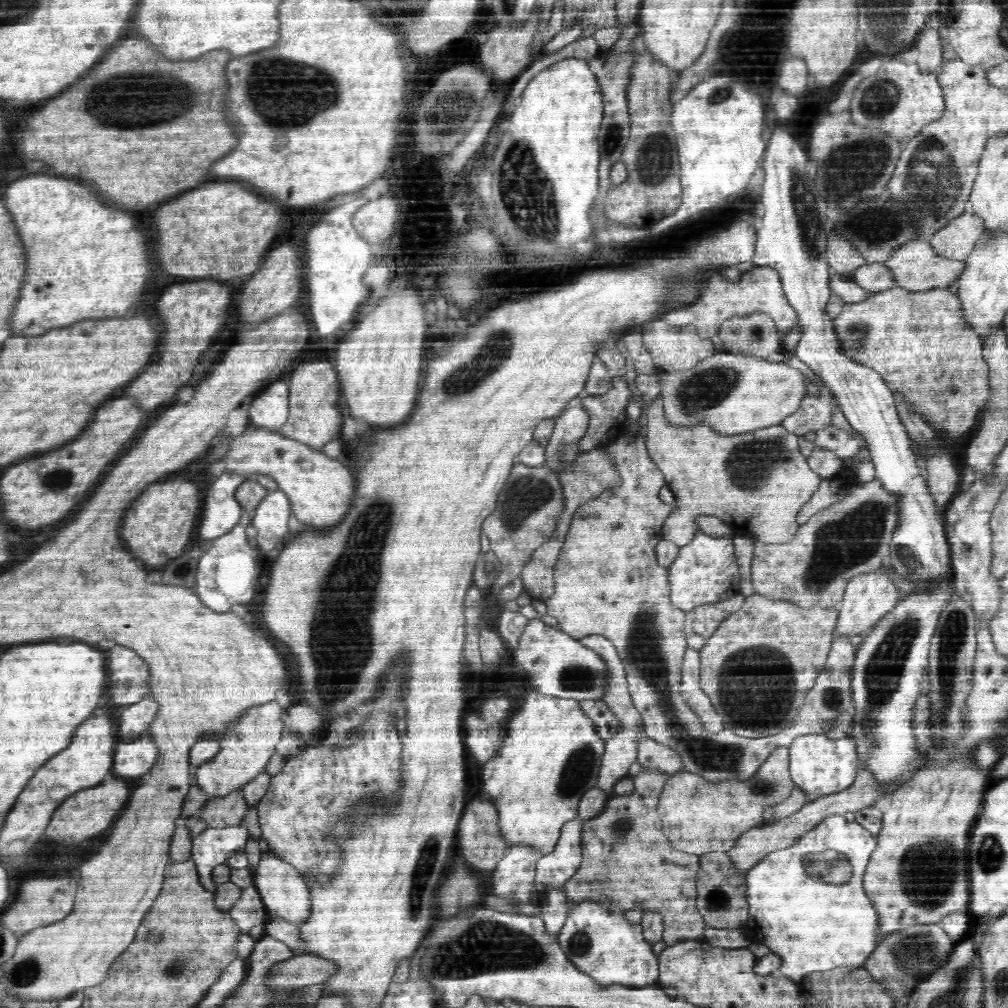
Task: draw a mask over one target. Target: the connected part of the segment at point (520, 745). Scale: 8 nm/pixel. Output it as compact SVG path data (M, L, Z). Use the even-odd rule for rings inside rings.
M530 683L526 687L526 700L510 718L508 732L498 748L498 754L482 764L483 786L498 807L501 831L509 844L517 841L535 844L544 853L550 852L558 842L563 826L578 817L582 795L597 786L606 740L600 736L598 724L594 717L587 715L580 701L542 694Z

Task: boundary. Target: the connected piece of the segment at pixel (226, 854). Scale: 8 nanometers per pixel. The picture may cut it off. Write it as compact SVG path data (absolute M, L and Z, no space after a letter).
M244 827L223 829L207 828L199 837L193 839L191 860L200 872L200 881L207 885L212 893L218 890L214 881L214 870L227 863L234 850L242 848L247 840Z

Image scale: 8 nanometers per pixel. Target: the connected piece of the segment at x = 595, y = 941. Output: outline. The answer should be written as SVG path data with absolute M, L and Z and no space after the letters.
M584 897L569 906L566 921L557 935L561 949L580 970L591 973L602 984L629 987L658 985L659 956L644 938L641 924L626 918L625 911L612 909L603 898Z

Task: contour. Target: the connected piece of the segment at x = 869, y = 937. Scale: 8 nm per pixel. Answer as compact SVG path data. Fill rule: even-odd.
M832 815L824 817L813 829L804 832L790 848L771 852L764 861L758 862L758 865L753 870L750 870L747 881L750 918L747 919L748 922L754 922L752 928L756 929L757 936L754 941L765 944L772 952L779 954L783 958L779 971L788 976L788 978L796 982L808 972L830 970L836 966L862 967L871 958L872 954L878 950L880 943L883 943L883 940L887 938L887 934L884 933L884 922L880 920L879 912L874 908L874 902L868 898L866 888L864 888L864 876L867 874L868 868L866 864L868 864L874 848L877 847L877 840L878 835L864 828L864 825L858 824L853 817Z

